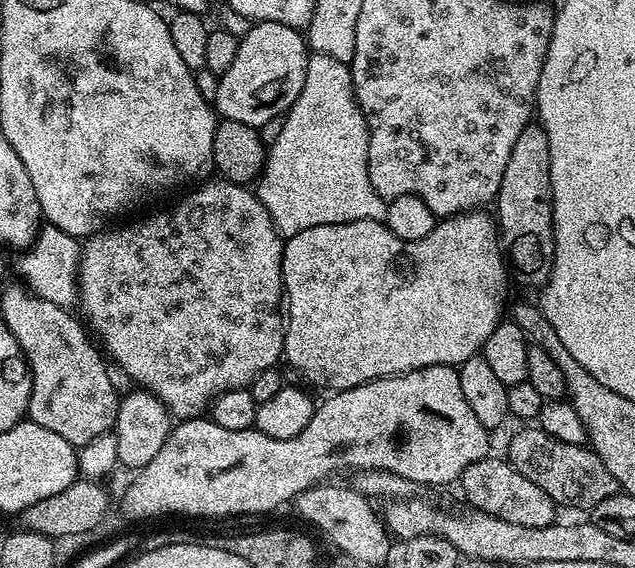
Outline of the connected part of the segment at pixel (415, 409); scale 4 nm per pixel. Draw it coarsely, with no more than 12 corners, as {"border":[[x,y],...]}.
{"border":[[456,366],[334,391],[276,439],[182,419],[133,519],[261,515],[340,471],[486,458]]}

